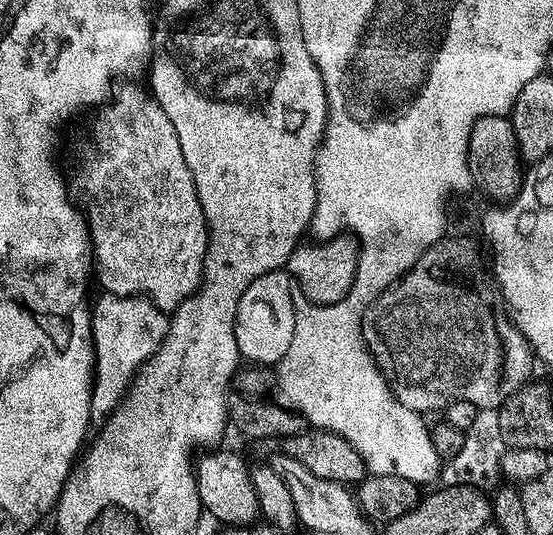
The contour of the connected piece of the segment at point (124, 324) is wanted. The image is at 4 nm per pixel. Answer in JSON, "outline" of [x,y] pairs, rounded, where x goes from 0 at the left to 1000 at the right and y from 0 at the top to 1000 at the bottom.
{"outline":[[[246,550],[204,559],[197,576],[188,576],[166,593],[166,649],[170,652],[170,708],[166,712],[168,779],[193,779],[195,772],[224,744],[235,723],[235,705],[250,686],[246,649],[268,621],[268,604],[286,591],[280,568]]]}

